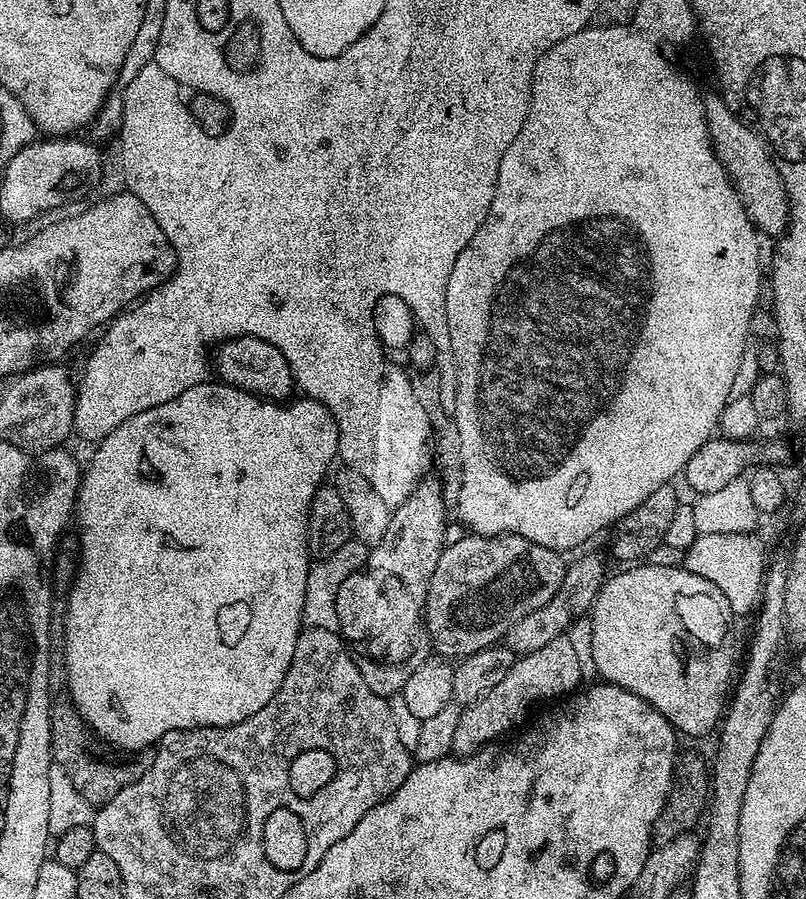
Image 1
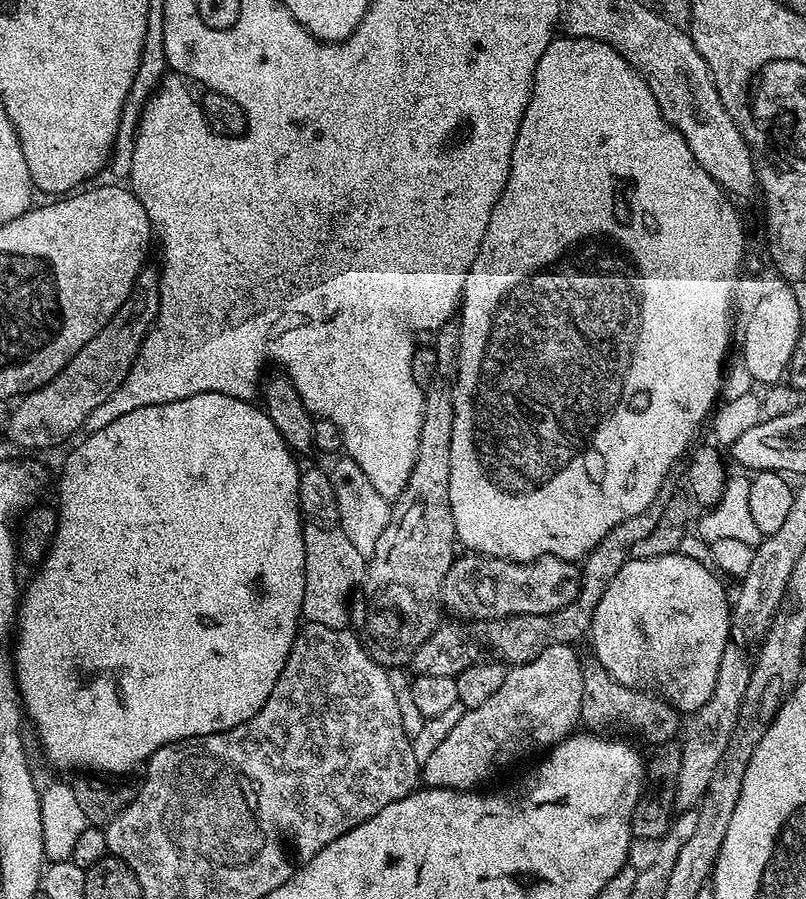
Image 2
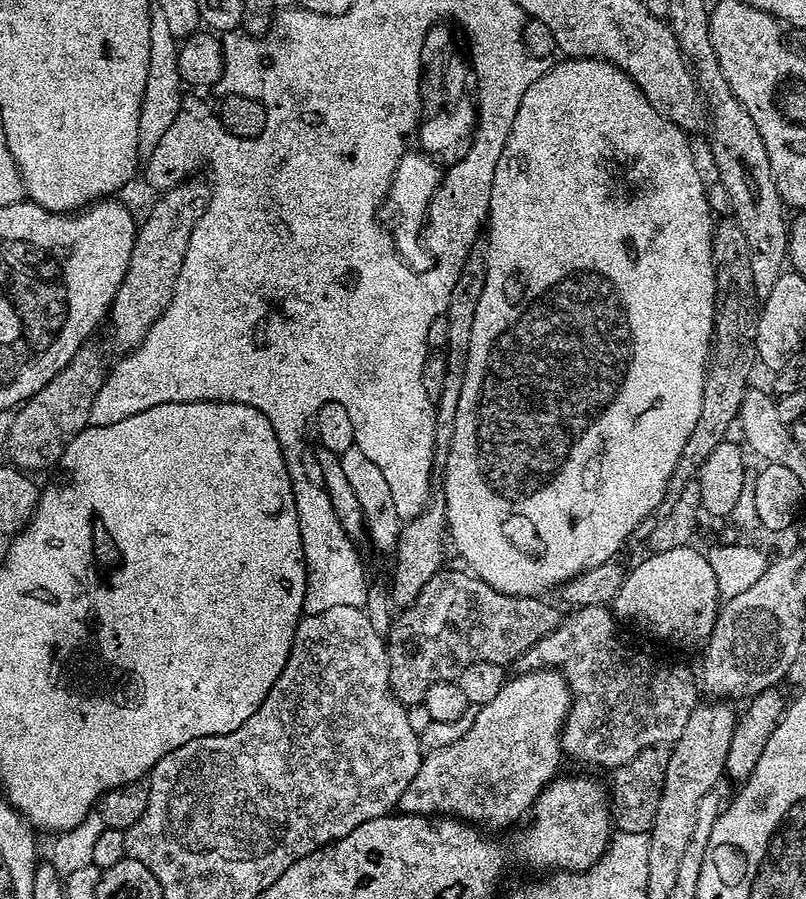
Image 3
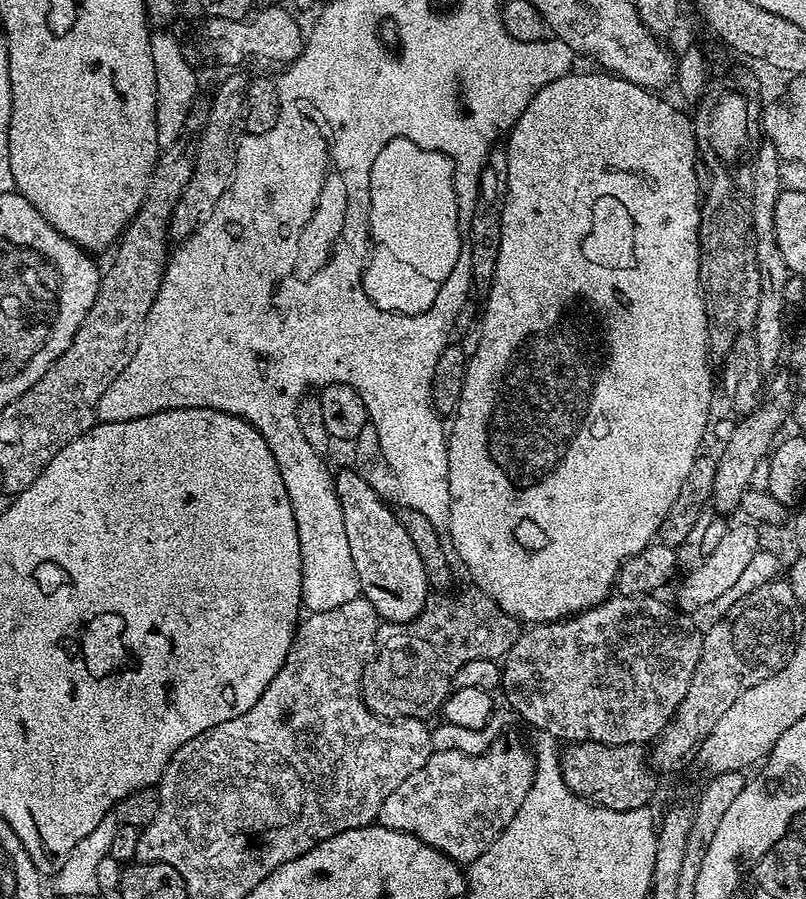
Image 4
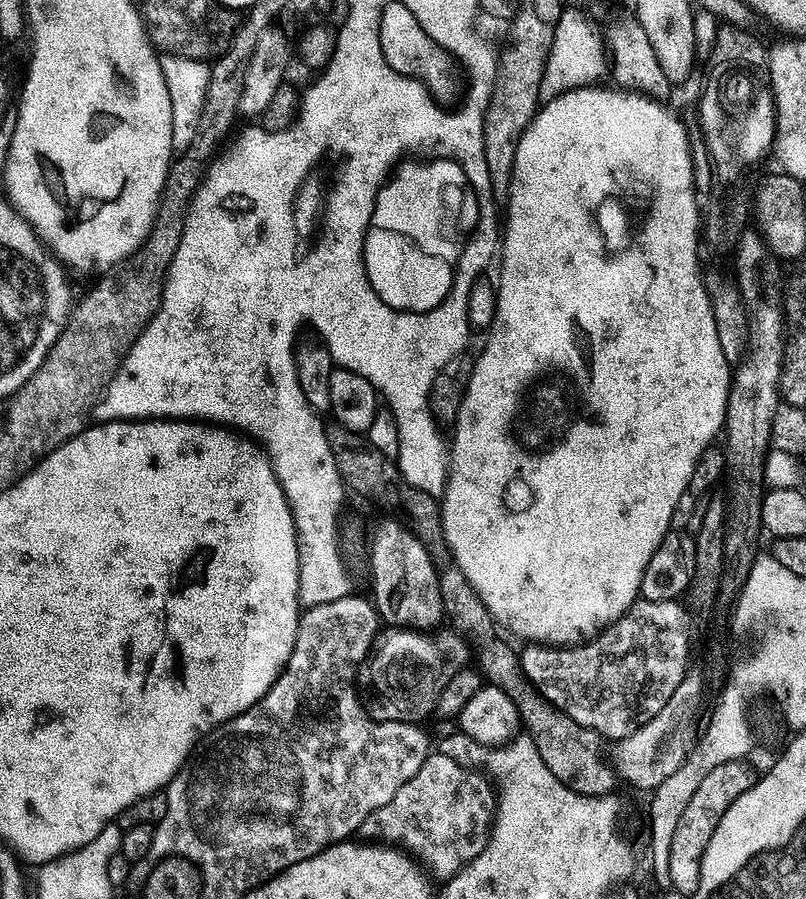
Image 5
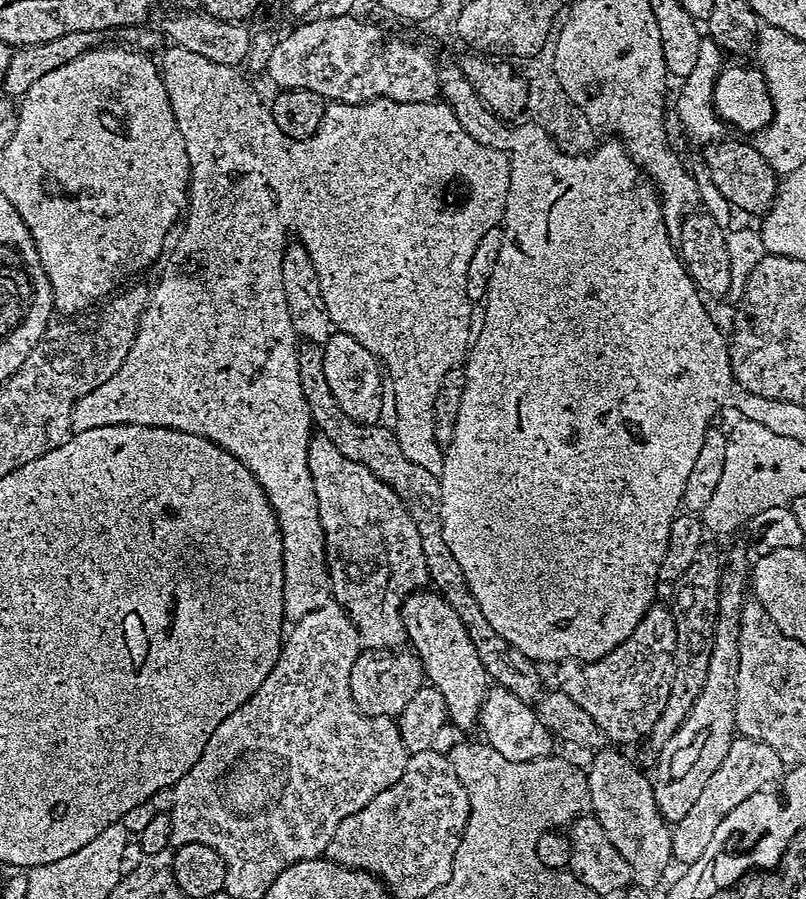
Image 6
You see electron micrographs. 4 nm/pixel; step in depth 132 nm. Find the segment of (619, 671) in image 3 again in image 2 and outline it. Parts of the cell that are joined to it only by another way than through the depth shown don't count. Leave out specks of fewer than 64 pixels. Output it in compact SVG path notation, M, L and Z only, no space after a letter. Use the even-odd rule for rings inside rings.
M597 662L585 663L582 686L582 710L580 718L588 730L612 730L621 724L628 732L649 740L652 746L667 744L680 728L681 713L667 701L650 692L636 691L619 684L610 673Z

